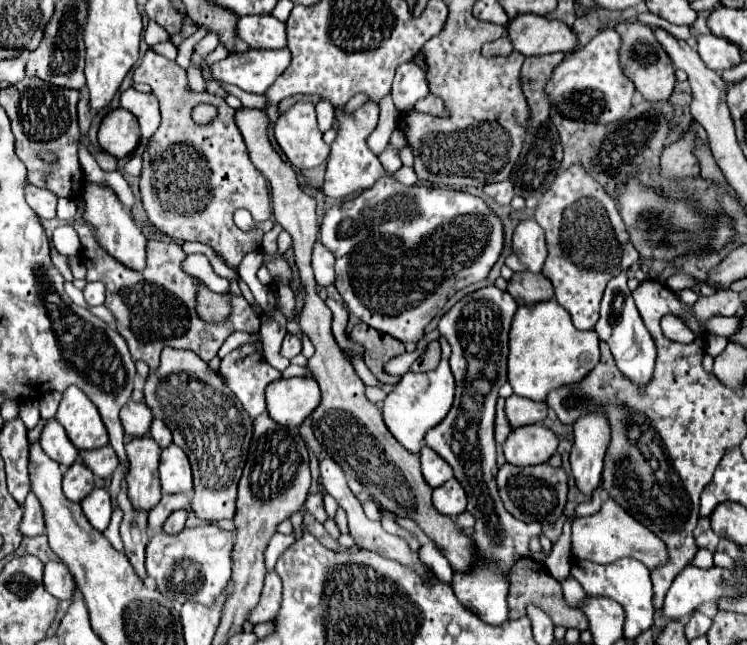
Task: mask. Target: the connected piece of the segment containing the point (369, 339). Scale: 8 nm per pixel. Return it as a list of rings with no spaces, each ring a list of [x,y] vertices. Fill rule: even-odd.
[[[362,322],[352,328],[352,332],[348,334],[348,338],[350,338],[352,342],[362,344],[362,346],[366,348],[364,362],[366,362],[366,366],[370,368],[370,372],[372,372],[382,384],[396,384],[396,382],[398,382],[398,378],[396,378],[396,376],[388,376],[388,374],[382,370],[382,366],[384,366],[384,362],[388,362],[390,358],[394,358],[394,356],[398,356],[398,354],[404,352],[404,344],[402,344],[402,342],[398,342],[398,340],[394,340],[392,336],[386,336],[386,334],[374,330],[374,328],[370,328],[370,326],[362,324]]]

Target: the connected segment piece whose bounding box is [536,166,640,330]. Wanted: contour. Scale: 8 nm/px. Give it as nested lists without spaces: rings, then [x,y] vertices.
[[[574,166],[560,172],[550,190],[544,192],[536,208],[536,222],[546,232],[548,258],[542,274],[552,282],[556,302],[570,312],[578,330],[592,330],[598,322],[606,284],[640,258],[630,242],[616,202],[598,188],[592,176],[586,176],[584,168]]]

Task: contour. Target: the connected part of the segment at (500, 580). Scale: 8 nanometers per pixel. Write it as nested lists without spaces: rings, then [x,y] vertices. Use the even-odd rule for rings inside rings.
[[[486,286],[482,290],[476,290],[468,296],[464,296],[458,304],[452,306],[452,310],[446,312],[446,316],[440,318],[438,330],[452,346],[450,368],[452,368],[452,374],[456,378],[456,396],[454,396],[454,404],[452,404],[450,412],[446,414],[446,418],[440,424],[436,424],[424,438],[426,444],[452,466],[454,478],[462,484],[462,488],[466,490],[466,496],[468,496],[466,510],[476,518],[474,534],[470,536],[474,542],[474,550],[476,550],[476,562],[470,568],[470,572],[454,572],[454,580],[452,580],[454,594],[464,608],[474,612],[486,624],[494,624],[494,626],[502,624],[508,618],[506,596],[508,596],[508,570],[510,570],[510,566],[516,560],[530,554],[528,552],[530,536],[540,534],[538,522],[526,524],[522,520],[516,520],[504,508],[504,504],[498,496],[498,490],[496,490],[496,482],[494,482],[496,472],[498,472],[496,442],[494,442],[494,408],[496,408],[496,400],[498,400],[498,390],[506,382],[508,330],[510,330],[510,322],[512,322],[516,308],[518,308],[518,304],[514,302],[514,298],[508,292],[502,292],[496,286]]]

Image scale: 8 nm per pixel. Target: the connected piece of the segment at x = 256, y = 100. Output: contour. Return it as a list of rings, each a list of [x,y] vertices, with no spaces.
[[[224,86],[224,88],[226,88],[230,94],[238,96],[238,98],[240,98],[240,102],[242,102],[246,108],[260,108],[260,110],[264,110],[264,108],[266,108],[266,100],[262,100],[262,96],[248,94],[248,92],[240,90],[240,88],[230,88],[230,86]]]

